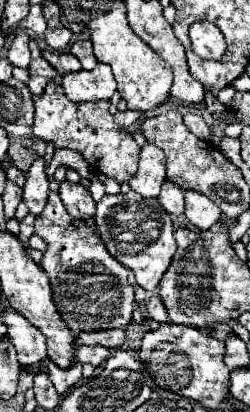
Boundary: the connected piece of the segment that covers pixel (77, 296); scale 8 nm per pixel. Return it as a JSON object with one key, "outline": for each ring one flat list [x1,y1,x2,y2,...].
{"outline":[[49,193,43,213,35,219,35,233,47,243,41,269,51,279,53,301,67,327,75,335,81,331,127,327,135,299,133,287,125,275,125,267,107,253,93,227,89,227,85,221,73,219,65,211,58,193]]}

